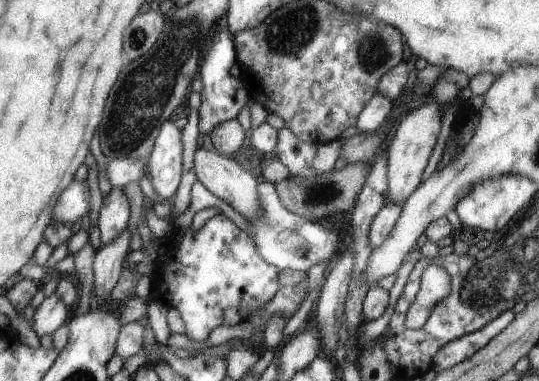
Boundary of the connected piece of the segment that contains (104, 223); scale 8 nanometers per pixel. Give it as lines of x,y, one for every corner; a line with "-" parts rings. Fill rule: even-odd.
111,188
102,197
96,226
100,233
100,247
110,242
127,223
129,205
121,188

